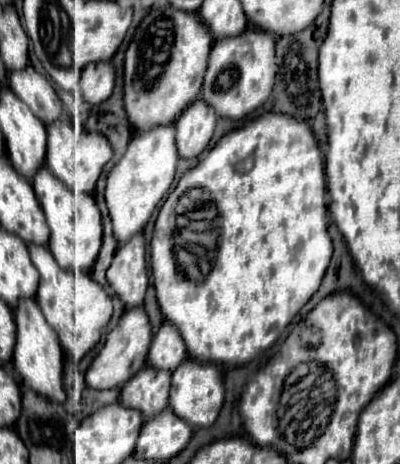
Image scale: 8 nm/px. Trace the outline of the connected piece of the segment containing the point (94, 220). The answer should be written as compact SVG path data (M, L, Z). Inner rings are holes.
M42 167L42 171L34 175L32 185L42 205L42 211L46 215L46 223L50 227L48 247L54 259L58 261L58 265L66 271L90 271L102 245L102 215L98 205L94 205L92 195L80 195L76 201L74 193L66 191L66 187L62 187L62 183L58 183L54 175L50 175L48 167ZM76 211L78 211L78 219L76 219Z

